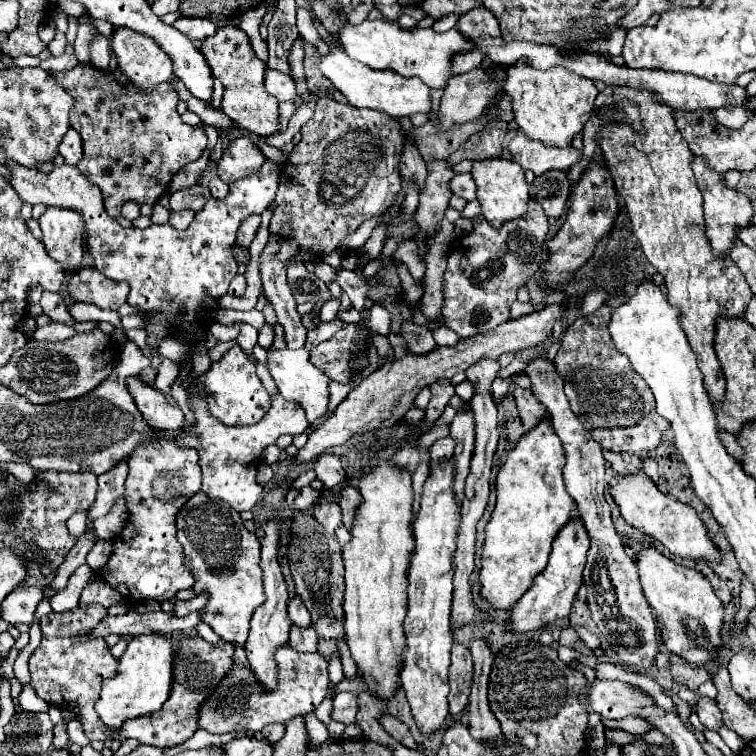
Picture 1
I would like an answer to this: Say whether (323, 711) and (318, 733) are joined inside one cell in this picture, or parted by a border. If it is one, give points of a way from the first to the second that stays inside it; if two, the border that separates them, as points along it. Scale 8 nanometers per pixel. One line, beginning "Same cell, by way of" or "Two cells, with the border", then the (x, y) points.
Two cells, with the border (313, 713), (320, 722), (327, 726)

